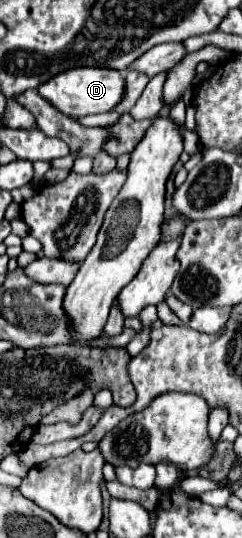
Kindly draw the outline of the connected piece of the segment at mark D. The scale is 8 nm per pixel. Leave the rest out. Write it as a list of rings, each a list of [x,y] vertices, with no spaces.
[[[83,66],[83,68],[71,68],[65,70],[47,82],[43,82],[37,92],[51,102],[59,112],[67,116],[89,116],[89,114],[101,114],[111,112],[113,106],[121,100],[125,88],[125,80],[121,72],[115,72],[113,68],[97,68],[97,66]]]

